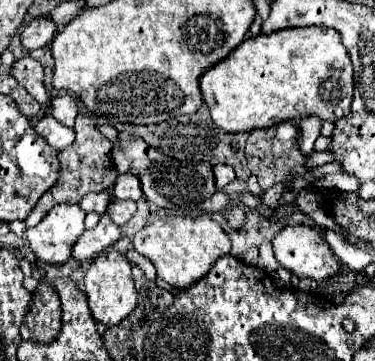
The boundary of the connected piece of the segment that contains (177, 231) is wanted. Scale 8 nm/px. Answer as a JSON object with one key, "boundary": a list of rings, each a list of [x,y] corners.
{"boundary":[[[203,214],[197,218],[187,216],[167,216],[159,218],[151,224],[147,224],[143,230],[139,230],[133,238],[133,248],[149,258],[153,266],[157,268],[157,276],[165,280],[171,286],[191,286],[203,276],[207,276],[211,264],[219,258],[231,252],[231,240],[221,228],[219,222],[215,222],[211,216]]]}

